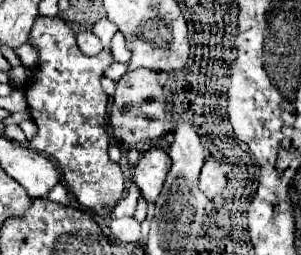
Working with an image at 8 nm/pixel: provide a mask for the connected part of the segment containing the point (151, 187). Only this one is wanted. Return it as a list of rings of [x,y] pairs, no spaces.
[[[158,147],[148,149],[144,157],[136,163],[132,179],[138,185],[146,203],[156,203],[168,169],[170,169],[170,157],[166,151]]]

